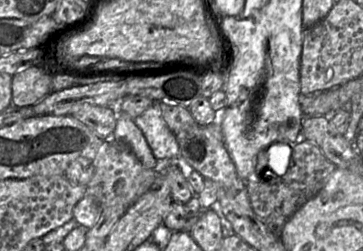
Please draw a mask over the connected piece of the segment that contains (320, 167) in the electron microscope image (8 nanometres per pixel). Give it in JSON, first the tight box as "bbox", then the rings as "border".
{"bbox":[245,140,336,220],"border":[[[303,140],[294,145],[287,171],[278,176],[267,167],[267,154],[264,151],[258,157],[255,171],[245,181],[254,213],[262,220],[265,220],[273,212],[278,212],[289,218],[320,192],[336,168],[317,145],[308,140]]]}

